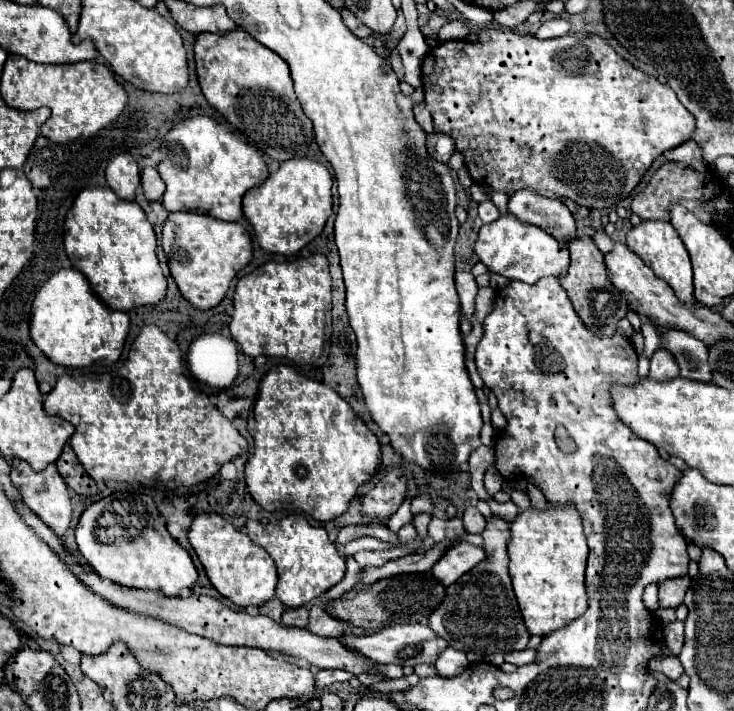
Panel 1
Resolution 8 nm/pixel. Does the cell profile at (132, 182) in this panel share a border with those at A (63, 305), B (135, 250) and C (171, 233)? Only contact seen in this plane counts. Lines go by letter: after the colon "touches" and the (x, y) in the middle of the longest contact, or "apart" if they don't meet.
A: apart
B: touches (117, 194)
C: apart

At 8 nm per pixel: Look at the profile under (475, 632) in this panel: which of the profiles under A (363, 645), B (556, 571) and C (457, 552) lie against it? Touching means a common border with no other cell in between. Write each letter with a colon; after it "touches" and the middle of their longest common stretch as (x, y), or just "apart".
A: touches (438, 634)
B: touches (512, 585)
C: touches (470, 569)

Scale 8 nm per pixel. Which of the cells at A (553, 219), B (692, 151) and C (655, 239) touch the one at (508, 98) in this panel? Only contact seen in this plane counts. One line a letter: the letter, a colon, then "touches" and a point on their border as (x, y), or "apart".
A: touches (536, 193)
B: touches (676, 145)
C: apart

